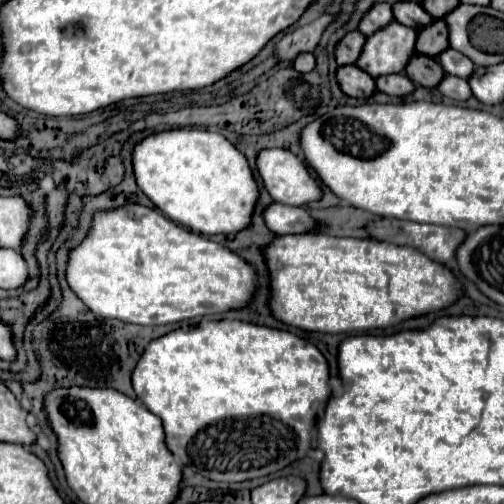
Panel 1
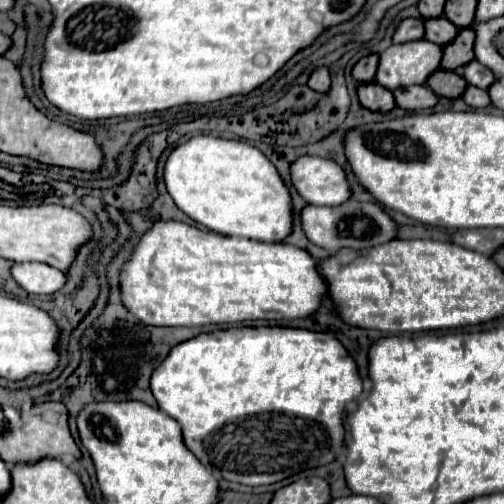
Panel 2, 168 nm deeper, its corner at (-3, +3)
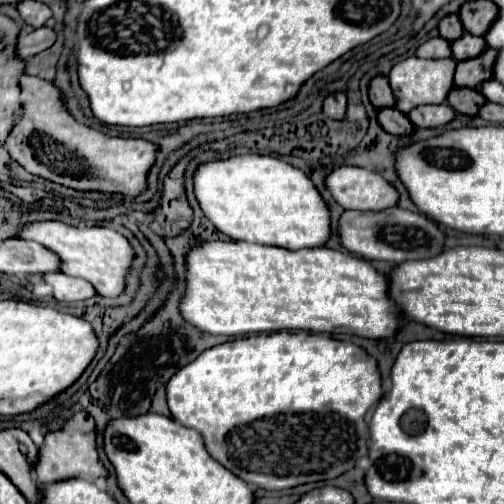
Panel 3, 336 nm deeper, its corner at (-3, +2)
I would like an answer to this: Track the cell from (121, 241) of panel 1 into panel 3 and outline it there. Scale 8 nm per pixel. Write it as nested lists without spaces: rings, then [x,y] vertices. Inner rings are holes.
[[[241,240],[197,242],[187,250],[185,290],[179,298],[179,314],[185,322],[203,332],[233,338],[273,330],[341,332],[365,338],[385,338],[395,334],[401,322],[399,310],[387,300],[385,274],[371,268],[365,260],[329,248],[287,250]]]

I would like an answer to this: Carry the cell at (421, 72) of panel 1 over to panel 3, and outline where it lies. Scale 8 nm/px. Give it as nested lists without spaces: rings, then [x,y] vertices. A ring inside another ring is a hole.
[[[453,88],[447,96],[447,102],[451,108],[455,108],[461,114],[477,114],[479,106],[485,102],[485,96],[479,90]]]

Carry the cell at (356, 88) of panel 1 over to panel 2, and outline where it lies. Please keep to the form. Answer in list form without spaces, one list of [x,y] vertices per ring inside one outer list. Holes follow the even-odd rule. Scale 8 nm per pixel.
[[[367,83],[367,85],[359,85],[359,101],[365,109],[369,111],[391,111],[395,107],[395,97],[391,91],[387,91],[385,87],[377,85],[377,83]]]

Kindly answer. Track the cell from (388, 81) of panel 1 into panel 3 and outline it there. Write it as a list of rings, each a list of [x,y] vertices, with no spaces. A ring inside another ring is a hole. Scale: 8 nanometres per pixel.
[[[423,104],[419,108],[413,108],[407,116],[415,126],[435,128],[435,126],[443,126],[449,120],[453,120],[455,112],[449,104]]]

